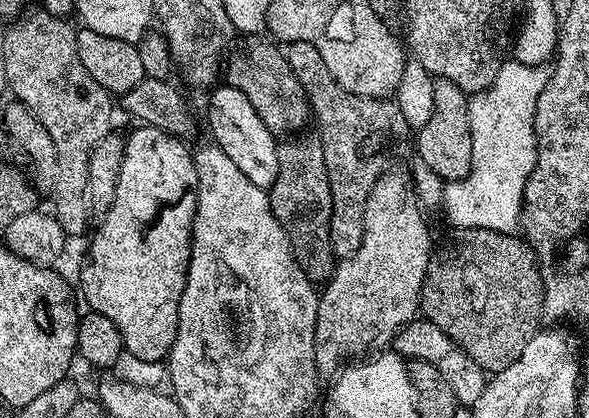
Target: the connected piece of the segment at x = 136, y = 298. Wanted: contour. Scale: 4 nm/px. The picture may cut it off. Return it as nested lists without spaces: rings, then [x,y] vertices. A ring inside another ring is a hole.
[[[145,125],[135,126],[135,131],[131,135],[125,136],[126,148],[124,157],[120,165],[120,177],[116,181],[116,193],[108,213],[101,216],[98,232],[94,235],[94,240],[90,243],[90,260],[86,263],[86,268],[82,271],[82,295],[86,298],[86,307],[89,310],[100,313],[112,321],[120,329],[122,346],[125,351],[140,357],[144,361],[163,362],[169,356],[172,345],[176,341],[176,329],[178,328],[178,314],[180,313],[180,297],[184,293],[186,284],[186,274],[188,273],[188,261],[190,260],[190,238],[192,237],[192,225],[194,224],[194,214],[198,204],[198,182],[196,181],[196,165],[191,148],[186,148],[181,138],[176,135],[169,135],[155,127]]]

